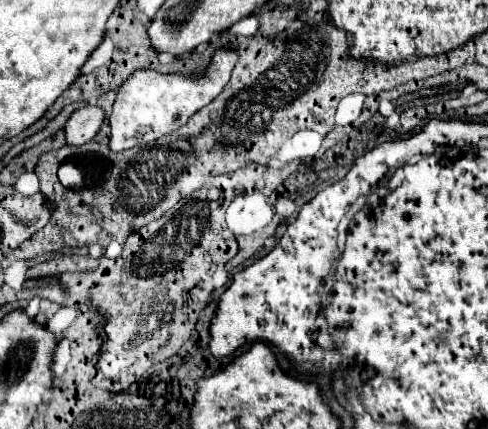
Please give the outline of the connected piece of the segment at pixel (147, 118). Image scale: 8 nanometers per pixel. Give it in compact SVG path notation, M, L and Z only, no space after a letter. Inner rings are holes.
M219 49L213 55L213 63L207 73L199 79L185 77L185 75L161 75L151 69L135 71L119 89L117 101L109 115L109 149L111 151L125 151L135 145L147 145L157 141L163 135L183 127L193 113L203 109L205 105L215 99L217 93L227 85L231 71L235 67L237 53L231 49Z

